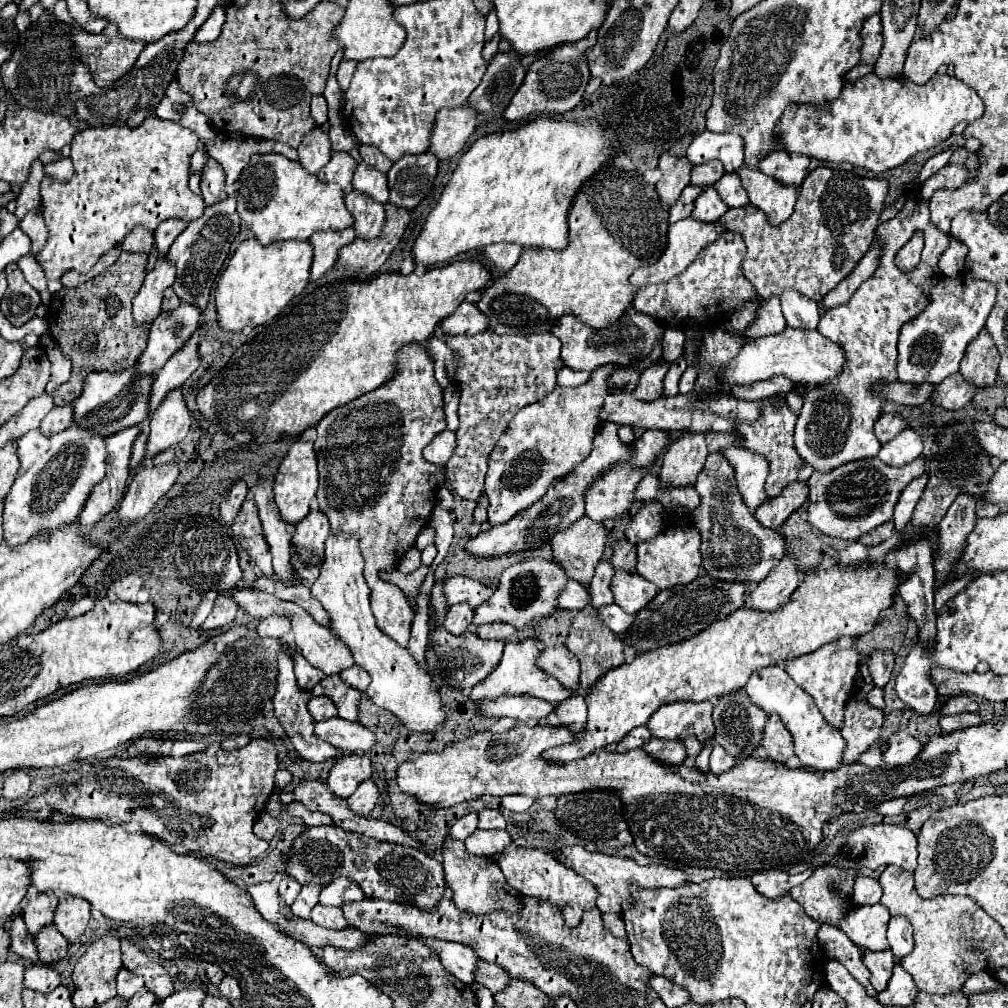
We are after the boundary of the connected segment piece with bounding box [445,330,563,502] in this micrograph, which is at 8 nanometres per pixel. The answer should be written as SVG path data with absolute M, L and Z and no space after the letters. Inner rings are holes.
M483 332L475 336L445 336L445 344L455 342L457 352L457 374L453 376L459 386L459 428L457 428L457 448L445 466L445 478L453 486L453 492L465 500L479 502L483 496L483 480L487 472L487 460L493 452L499 436L509 426L511 418L527 404L543 398L555 388L557 372L563 368L560 351L561 342L551 332L531 334L531 336L499 336L495 332Z

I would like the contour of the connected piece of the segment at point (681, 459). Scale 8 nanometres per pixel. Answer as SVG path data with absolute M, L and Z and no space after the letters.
M703 434L677 436L677 440L665 452L663 466L659 472L661 482L671 486L693 486L697 474L705 464L707 454L709 452Z

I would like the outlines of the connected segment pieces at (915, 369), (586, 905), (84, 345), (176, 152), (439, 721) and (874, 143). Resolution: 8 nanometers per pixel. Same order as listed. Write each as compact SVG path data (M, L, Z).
M967 276L941 278L931 288L929 306L911 322L907 322L899 336L899 380L909 384L939 384L959 370L965 348L985 326L985 320L995 304L995 286L985 280Z
M511 842L501 854L495 856L495 864L505 874L509 886L515 888L519 894L545 898L551 904L561 906L567 926L579 926L583 912L595 908L597 888L593 888L593 884L589 884L585 878L581 878L573 870L565 868L561 862L553 860L553 856L549 856L543 850L525 848L525 846L517 846L515 842Z
M121 252L119 260L99 276L87 280L77 288L61 288L57 294L53 294L47 310L51 338L73 362L71 380L53 392L57 406L71 404L81 394L85 376L89 372L123 372L137 362L137 358L145 350L151 322L137 324L131 314L131 302L137 296L145 274L145 252Z
M147 116L135 128L121 128L121 126L101 126L101 128L87 128L79 132L71 142L71 162L73 162L73 176L67 182L59 182L51 176L45 176L41 182L41 204L43 204L43 218L49 230L47 244L35 256L37 264L45 270L47 280L59 280L63 272L75 270L87 274L99 256L107 250L117 246L127 232L135 226L145 226L155 230L167 218L179 218L185 222L197 220L205 210L205 202L195 196L189 186L189 160L199 146L199 138L189 128L179 126L177 122L161 120L159 116Z
M329 534L321 576L311 586L311 592L329 614L331 632L351 648L355 664L371 674L367 696L379 708L393 712L409 732L439 730L447 720L447 712L439 696L439 688L443 684L437 684L425 666L417 664L405 648L377 628L369 608L369 586L363 578L363 556L355 534Z
M869 74L855 82L847 82L829 108L789 104L781 114L773 136L783 142L785 152L805 154L815 160L849 162L879 174L897 168L913 154L947 140L959 122L975 122L983 112L985 106L979 94L953 76L937 74L927 84L919 86L907 78L883 80Z

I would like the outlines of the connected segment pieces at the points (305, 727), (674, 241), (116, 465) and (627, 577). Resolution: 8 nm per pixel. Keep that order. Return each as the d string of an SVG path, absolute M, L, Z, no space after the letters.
M281 652L279 654L279 678L277 678L277 694L273 698L273 706L275 706L275 716L279 718L279 722L283 724L287 736L291 738L295 750L299 752L299 756L303 760L309 760L309 762L325 762L325 760L331 760L331 758L339 758L343 752L335 746L331 746L329 742L321 742L315 732L313 732L313 716L309 716L309 710L307 710L307 702L311 698L311 692L301 692L297 688L297 680L295 680L295 672L293 672L293 662L289 658L287 652Z
M685 218L685 220L679 220L675 224L669 226L669 242L667 242L667 248L663 252L663 256L659 258L657 264L653 266L645 266L645 268L639 268L635 270L635 274L629 278L629 282L633 286L645 286L645 284L653 284L653 282L667 282L671 280L673 276L685 272L685 268L697 258L697 254L707 246L711 244L713 240L717 240L721 234L725 234L727 228L723 224L705 224L705 222L699 222L699 220L693 220L693 218Z
M131 426L107 438L107 448L109 448L107 476L101 484L95 486L91 498L87 500L83 512L79 514L81 526L91 528L107 512L111 512L121 500L127 486L127 478L129 478L129 460L133 452L133 442L139 434L141 434L141 428Z
M615 570L611 578L611 590L615 596L615 604L629 614L635 614L645 608L645 604L649 604L649 600L653 600L653 596L659 592L653 582L645 580L637 572L625 570Z

